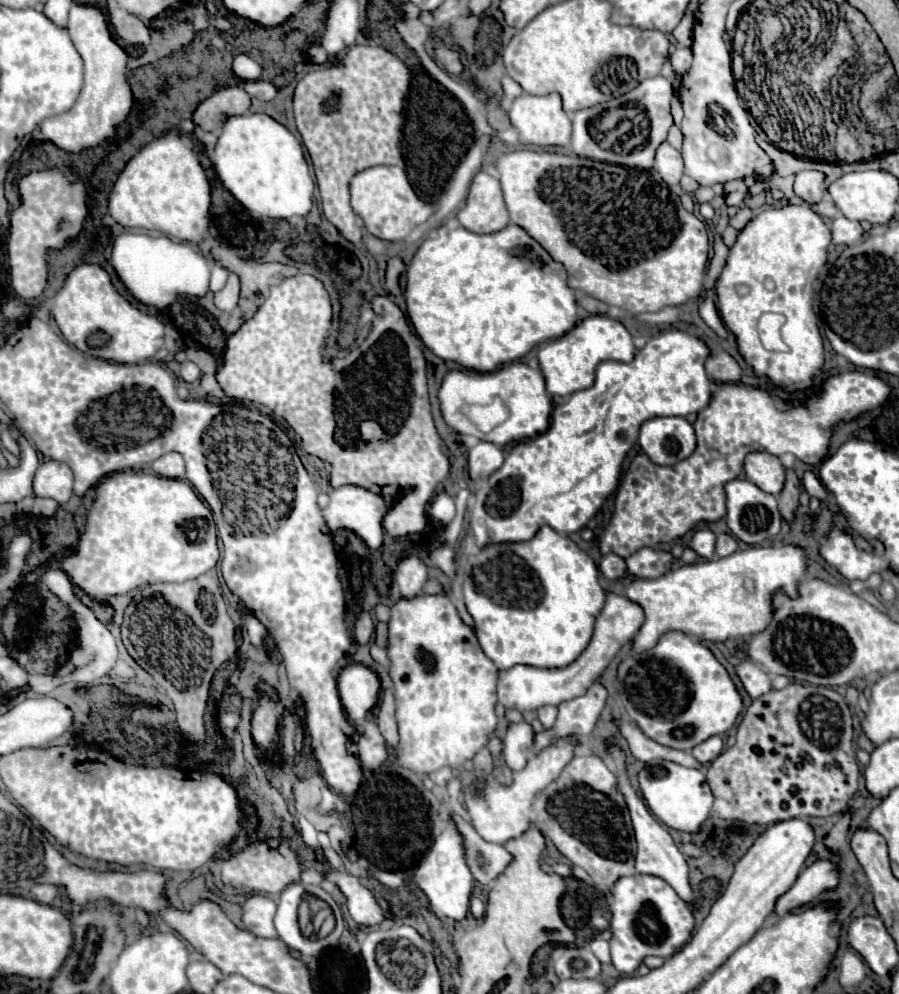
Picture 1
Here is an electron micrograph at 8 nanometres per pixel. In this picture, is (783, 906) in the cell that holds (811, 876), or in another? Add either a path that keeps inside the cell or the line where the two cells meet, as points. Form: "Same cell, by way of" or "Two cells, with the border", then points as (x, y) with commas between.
Same cell, by way of (799, 891)

